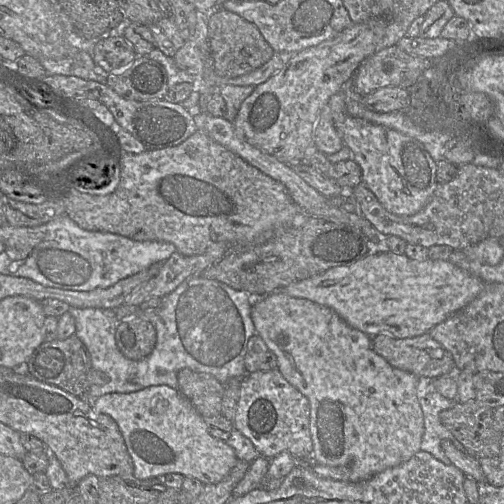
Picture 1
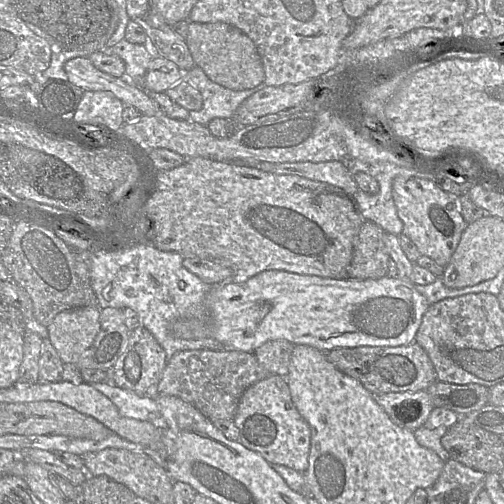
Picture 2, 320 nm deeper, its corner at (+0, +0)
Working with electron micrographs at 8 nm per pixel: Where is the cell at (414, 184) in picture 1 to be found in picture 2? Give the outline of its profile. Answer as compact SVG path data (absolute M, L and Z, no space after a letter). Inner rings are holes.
M396 177L392 182L392 198L403 223L402 234L410 238L421 255L445 267L468 225L460 213L459 197L443 191L430 179Z

